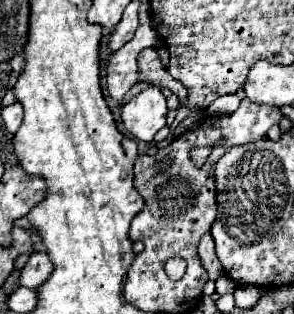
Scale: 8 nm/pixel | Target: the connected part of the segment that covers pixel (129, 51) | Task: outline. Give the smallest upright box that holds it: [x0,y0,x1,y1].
[106,24,160,102]

